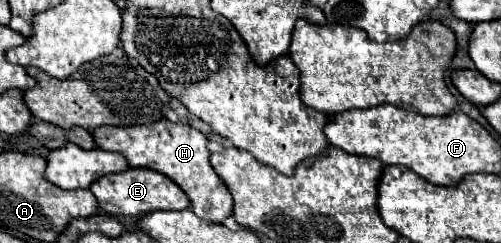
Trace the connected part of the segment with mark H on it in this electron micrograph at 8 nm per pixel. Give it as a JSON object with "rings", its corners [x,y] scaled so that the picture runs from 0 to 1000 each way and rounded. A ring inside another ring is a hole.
{"rings":[[[325,490],[301,514],[198,523],[186,539],[186,556],[198,613],[242,630],[257,687],[293,687],[345,737],[373,794],[381,860],[397,901],[441,926],[449,893],[465,885],[465,811],[449,753],[429,720],[421,687],[421,621],[413,613],[413,564],[397,531]]]}

